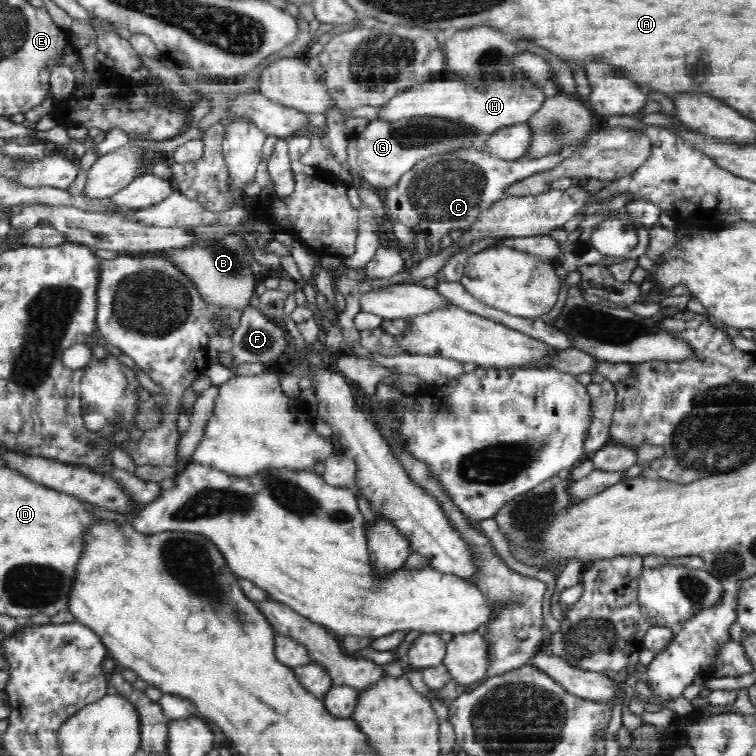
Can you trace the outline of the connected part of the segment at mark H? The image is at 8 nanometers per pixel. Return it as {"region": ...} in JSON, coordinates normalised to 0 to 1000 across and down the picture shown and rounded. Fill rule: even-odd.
{"region":[[[587,98],[585,102],[570,104],[519,127],[516,134],[503,140],[500,159],[508,160],[508,163],[522,163],[524,159],[563,155],[606,163],[630,173],[632,179],[648,180],[664,169],[701,160],[701,156],[714,147],[716,139],[722,132],[724,128],[720,126],[717,115],[713,111],[708,112],[701,106],[690,110],[664,106],[656,111],[648,111],[648,114],[620,114],[611,104],[606,106],[601,98]]]}

